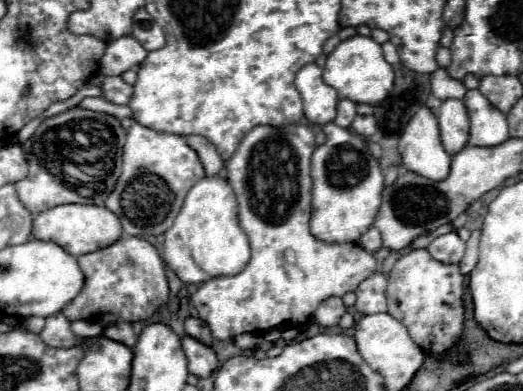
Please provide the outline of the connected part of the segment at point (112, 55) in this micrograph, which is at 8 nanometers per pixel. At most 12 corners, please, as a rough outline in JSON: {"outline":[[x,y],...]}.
{"outline":[[135,37],[113,39],[101,73],[121,75],[141,65],[147,51]]}

